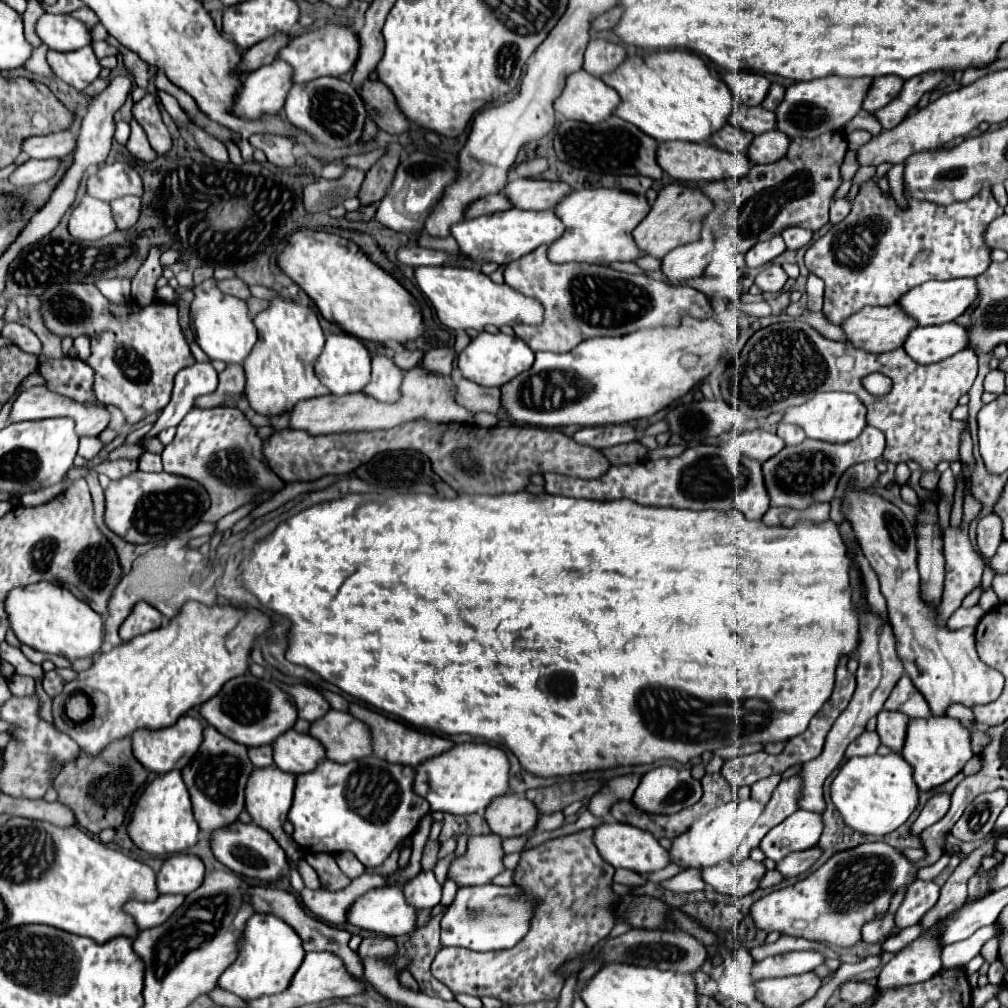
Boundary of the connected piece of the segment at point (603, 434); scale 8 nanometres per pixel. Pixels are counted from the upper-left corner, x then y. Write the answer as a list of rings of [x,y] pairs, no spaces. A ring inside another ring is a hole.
[[[606,425],[606,427],[584,427],[574,433],[574,441],[594,449],[614,447],[622,443],[636,441],[636,431],[632,425]]]

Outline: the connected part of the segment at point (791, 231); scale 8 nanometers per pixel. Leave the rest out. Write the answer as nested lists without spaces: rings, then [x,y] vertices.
[[[788,227],[786,231],[782,231],[782,239],[786,241],[788,249],[800,249],[810,243],[812,231],[804,229],[804,227]]]

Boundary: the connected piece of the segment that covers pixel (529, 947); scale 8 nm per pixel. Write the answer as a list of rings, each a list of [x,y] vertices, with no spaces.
[[[584,829],[572,835],[550,839],[534,849],[526,849],[520,855],[520,863],[514,869],[514,885],[526,895],[534,895],[538,899],[534,907],[534,919],[530,923],[530,931],[524,935],[522,943],[514,949],[502,951],[486,951],[478,953],[472,949],[454,949],[442,947],[432,963],[432,975],[442,981],[452,993],[468,993],[476,997],[496,997],[508,1005],[528,1005],[538,1001],[558,999],[566,979],[558,979],[554,975],[554,967],[562,967],[570,955],[578,955],[578,951],[586,951],[586,947],[594,947],[594,943],[606,939],[616,923],[614,911],[610,911],[610,903],[618,903],[618,895],[612,891],[612,875],[614,867],[608,865],[592,841],[594,829]]]

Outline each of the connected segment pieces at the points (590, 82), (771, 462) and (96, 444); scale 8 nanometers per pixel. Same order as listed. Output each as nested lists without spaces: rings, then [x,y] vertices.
[[[580,69],[566,79],[562,95],[554,101],[554,111],[566,119],[600,123],[614,113],[614,107],[618,103],[620,95],[612,87]]]
[[[869,425],[860,433],[858,439],[854,439],[850,443],[836,445],[836,443],[804,439],[800,445],[784,447],[778,455],[774,455],[766,463],[762,463],[764,481],[766,481],[766,489],[770,495],[770,505],[806,509],[818,501],[832,501],[840,475],[850,465],[880,459],[882,451],[884,451],[884,435],[882,435],[882,431]]]
[[[82,437],[80,439],[80,455],[84,457],[84,459],[92,459],[94,455],[98,455],[100,453],[100,449],[104,447],[104,443],[98,439],[98,437]]]

